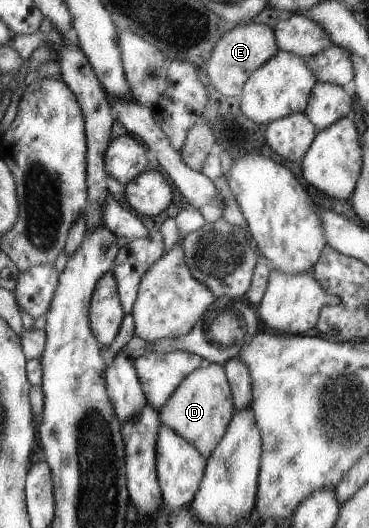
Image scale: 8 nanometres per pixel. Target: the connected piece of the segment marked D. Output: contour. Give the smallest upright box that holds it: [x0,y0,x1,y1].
[159,364,235,459]

